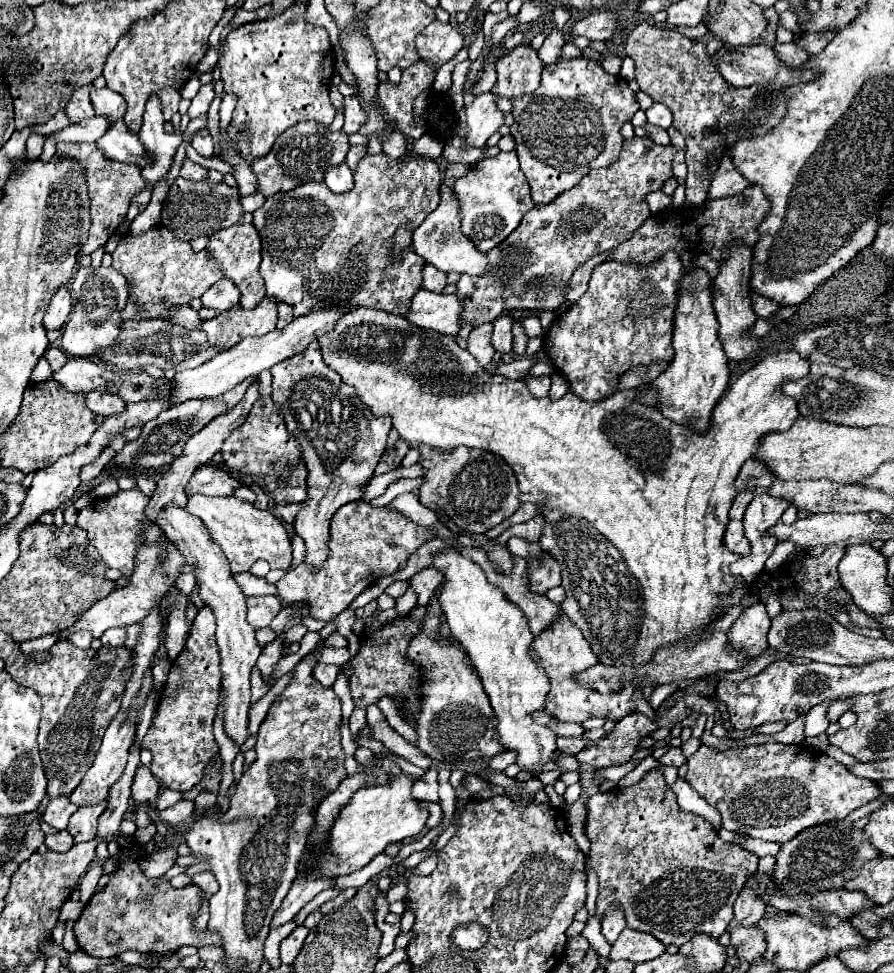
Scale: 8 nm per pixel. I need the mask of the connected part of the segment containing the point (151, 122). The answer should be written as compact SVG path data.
M150 95L144 111L144 123L140 129L140 139L152 157L152 165L142 169L142 177L150 183L156 183L166 177L168 169L172 167L174 153L182 141L182 135L168 135L164 131L164 117L162 117L162 103L158 95Z

